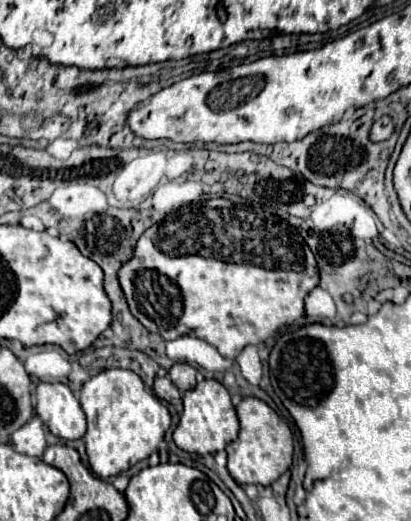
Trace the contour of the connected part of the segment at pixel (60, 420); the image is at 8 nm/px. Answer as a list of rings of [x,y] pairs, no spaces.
[[[38,383],[36,415],[60,439],[80,439],[86,433],[84,411],[64,383]]]

